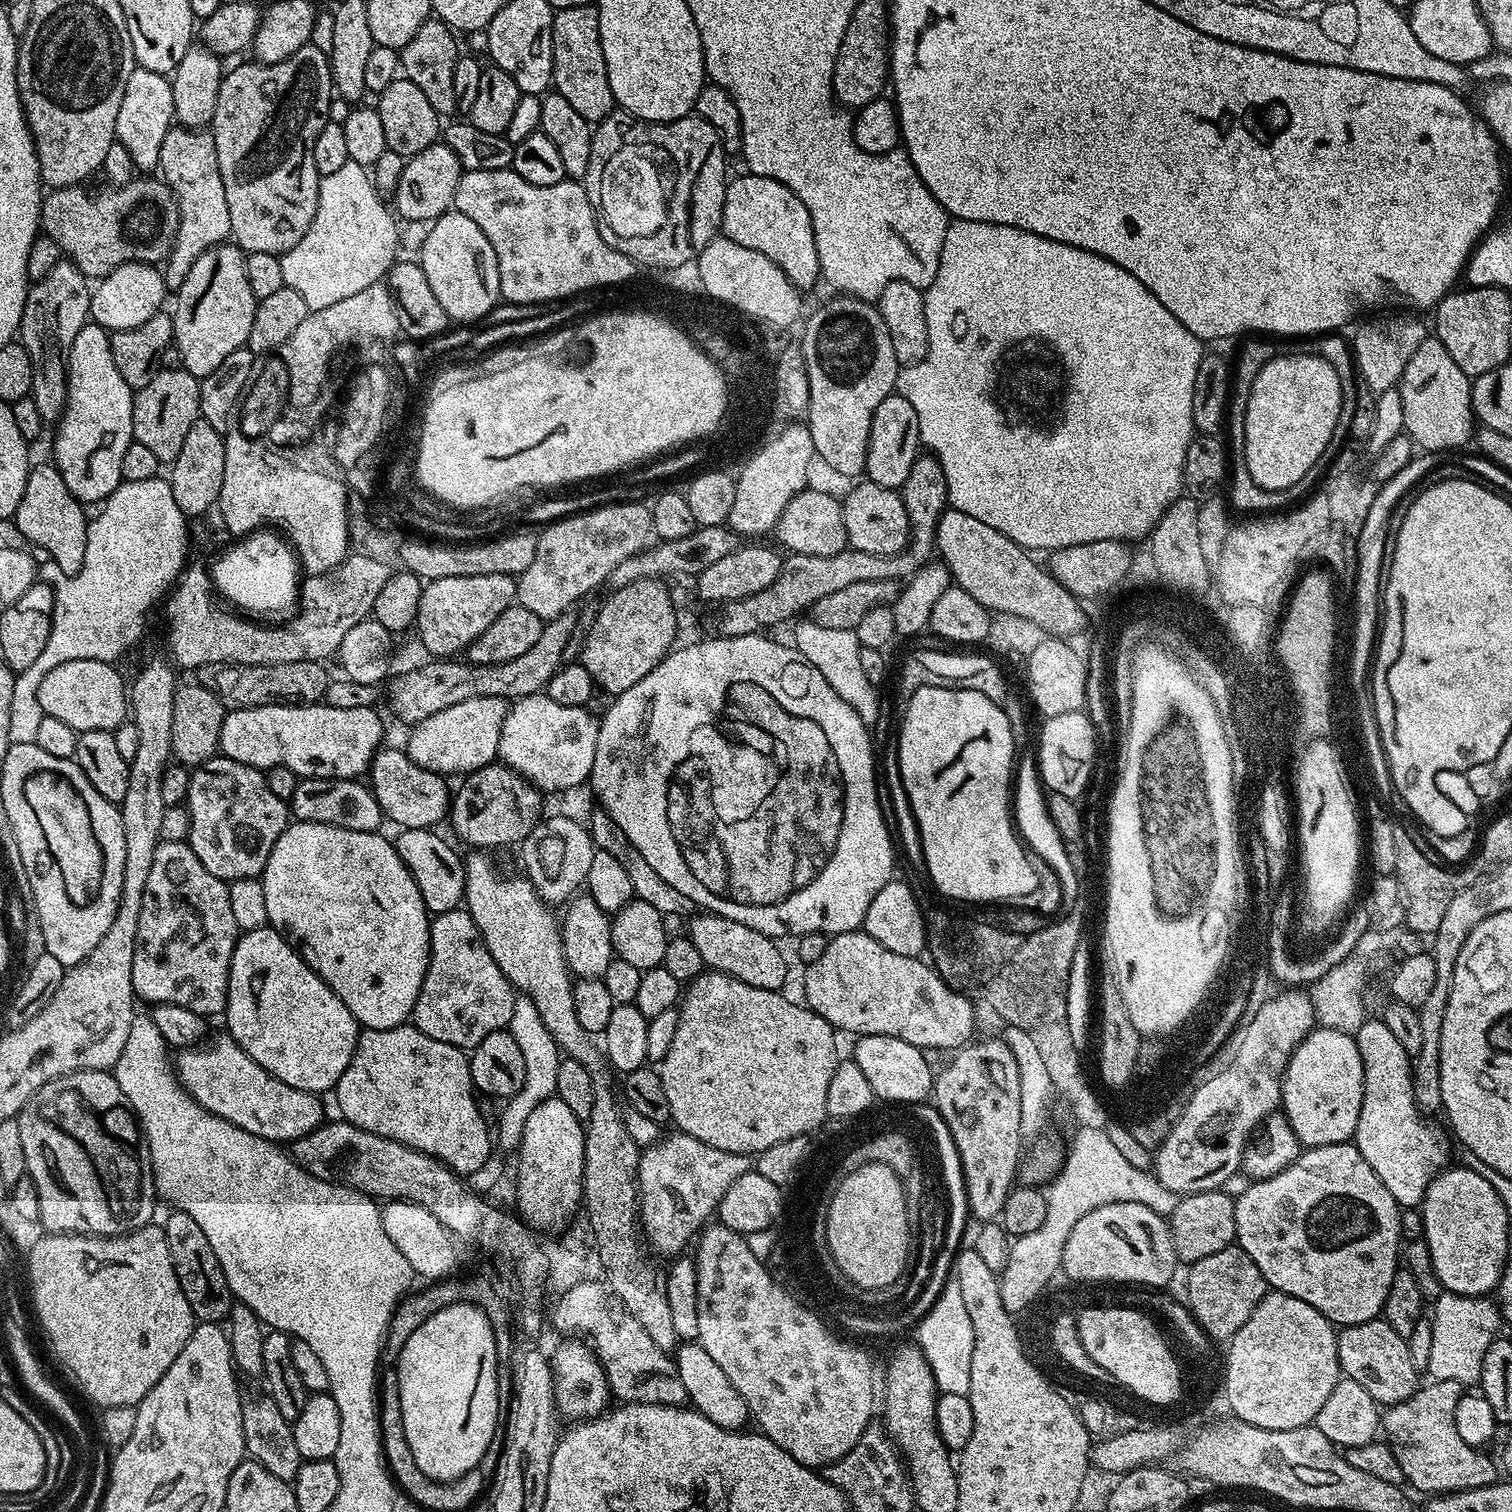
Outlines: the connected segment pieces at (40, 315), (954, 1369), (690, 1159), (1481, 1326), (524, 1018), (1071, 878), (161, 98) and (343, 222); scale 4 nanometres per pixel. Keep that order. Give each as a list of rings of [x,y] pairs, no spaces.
[[[61,258],[58,266],[46,274],[46,278],[35,281],[28,289],[26,306],[22,310],[22,322],[18,333],[19,343],[30,354],[32,359],[32,390],[30,401],[36,407],[36,412],[44,420],[59,421],[64,414],[66,398],[68,397],[68,359],[70,358],[70,346],[74,346],[74,338],[78,330],[89,323],[90,302],[92,301],[92,288],[89,277],[83,276],[75,262],[68,258]]]
[[[950,1282],[944,1287],[942,1294],[938,1294],[934,1306],[916,1324],[915,1334],[915,1343],[922,1350],[926,1362],[930,1362],[930,1370],[934,1374],[937,1389],[946,1394],[967,1396],[970,1390],[970,1358],[974,1354],[974,1326],[970,1322],[970,1314],[966,1314],[966,1305],[962,1302],[962,1290],[955,1282]]]
[[[677,1131],[675,1135],[665,1135],[641,1151],[636,1175],[640,1190],[641,1229],[646,1233],[651,1251],[661,1252],[656,1254],[667,1258],[683,1253],[680,1251],[687,1246],[688,1239],[690,1244],[713,1219],[726,1190],[730,1190],[742,1174],[754,1168],[752,1156],[714,1150],[714,1146],[706,1146],[706,1142],[698,1142],[698,1138],[687,1136],[685,1132]]]
[[[1441,1291],[1440,1297],[1431,1305],[1432,1342],[1430,1345],[1430,1362],[1426,1369],[1432,1380],[1449,1380],[1465,1386],[1475,1385],[1482,1374],[1482,1358],[1486,1358],[1486,1350],[1490,1350],[1490,1342],[1501,1335],[1502,1313],[1499,1303],[1488,1296],[1463,1296],[1453,1292]]]
[[[519,995],[515,1002],[511,1020],[507,1031],[510,1032],[514,1042],[522,1051],[525,1059],[525,1081],[522,1090],[518,1094],[509,1097],[498,1118],[498,1128],[495,1127],[497,1147],[515,1151],[521,1142],[521,1136],[525,1132],[526,1120],[537,1109],[541,1102],[555,1095],[558,1082],[558,1066],[562,1059],[562,1053],[557,1046],[556,1039],[547,1030],[542,1016],[534,1002],[525,995]]]
[[[1023,749],[1016,762],[1012,792],[1013,821],[1023,843],[1033,852],[1033,855],[1043,859],[1057,874],[1057,878],[1061,882],[1062,908],[1069,910],[1081,897],[1081,877],[1080,873],[1070,864],[1069,855],[1062,846],[1061,836],[1049,816],[1046,792],[1039,776],[1038,754],[1035,749],[1030,749]]]
[[[139,66],[126,82],[126,94],[122,94],[122,106],[118,106],[116,138],[119,144],[130,150],[137,169],[155,169],[160,162],[162,142],[174,126],[174,94],[171,79],[163,72],[146,70]]]
[[[348,159],[335,174],[321,176],[318,210],[310,230],[302,234],[298,246],[280,256],[284,286],[298,290],[309,312],[326,310],[366,286],[381,283],[397,263],[396,252],[401,247],[398,220],[380,197],[369,169],[353,160]]]

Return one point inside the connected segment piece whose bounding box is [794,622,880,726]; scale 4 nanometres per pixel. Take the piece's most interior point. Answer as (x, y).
(835, 653)

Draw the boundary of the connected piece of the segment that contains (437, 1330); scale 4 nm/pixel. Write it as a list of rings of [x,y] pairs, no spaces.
[[[461,1303],[431,1314],[418,1330],[410,1334],[406,1346],[402,1346],[394,1371],[398,1378],[404,1442],[418,1470],[431,1481],[460,1480],[468,1471],[474,1471],[492,1448],[492,1439],[497,1436],[502,1420],[500,1380],[496,1377],[496,1343],[498,1337],[487,1314],[469,1303]]]

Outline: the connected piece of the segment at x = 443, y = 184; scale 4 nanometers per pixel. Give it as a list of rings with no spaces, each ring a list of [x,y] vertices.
[[[442,142],[426,146],[426,150],[407,157],[394,189],[395,215],[404,222],[412,220],[431,222],[438,219],[455,205],[461,175],[462,169],[458,162],[458,154],[454,154],[454,150],[450,150],[450,146],[446,146]]]

